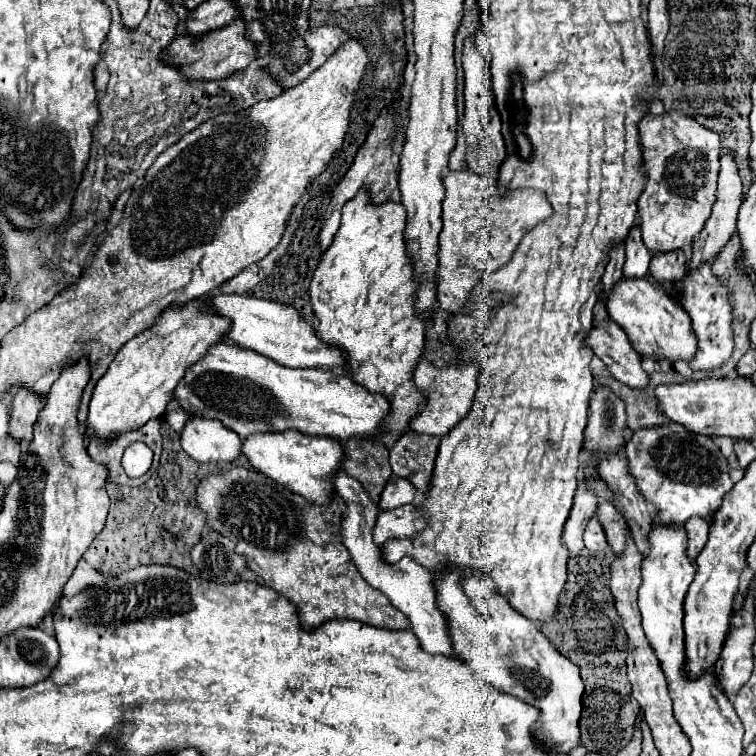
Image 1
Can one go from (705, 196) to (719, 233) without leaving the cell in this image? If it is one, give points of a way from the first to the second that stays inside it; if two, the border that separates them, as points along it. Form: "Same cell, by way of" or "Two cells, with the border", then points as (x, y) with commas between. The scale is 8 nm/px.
Two cells, with the border (692, 244), (693, 240), (703, 231), (704, 225), (711, 215), (713, 204), (717, 201), (716, 191), (718, 188), (720, 155), (723, 150)

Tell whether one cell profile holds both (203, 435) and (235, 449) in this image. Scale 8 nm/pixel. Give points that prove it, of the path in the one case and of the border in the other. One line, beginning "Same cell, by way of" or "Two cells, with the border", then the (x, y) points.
Same cell, by way of (220, 438)

